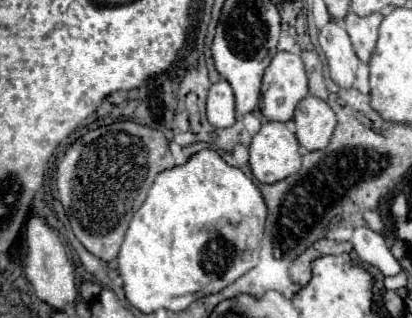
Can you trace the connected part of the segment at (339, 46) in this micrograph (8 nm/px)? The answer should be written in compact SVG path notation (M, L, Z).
M330 21L324 29L320 29L320 47L326 55L330 77L342 89L350 89L356 77L356 69L360 59L356 57L350 37L340 21Z

